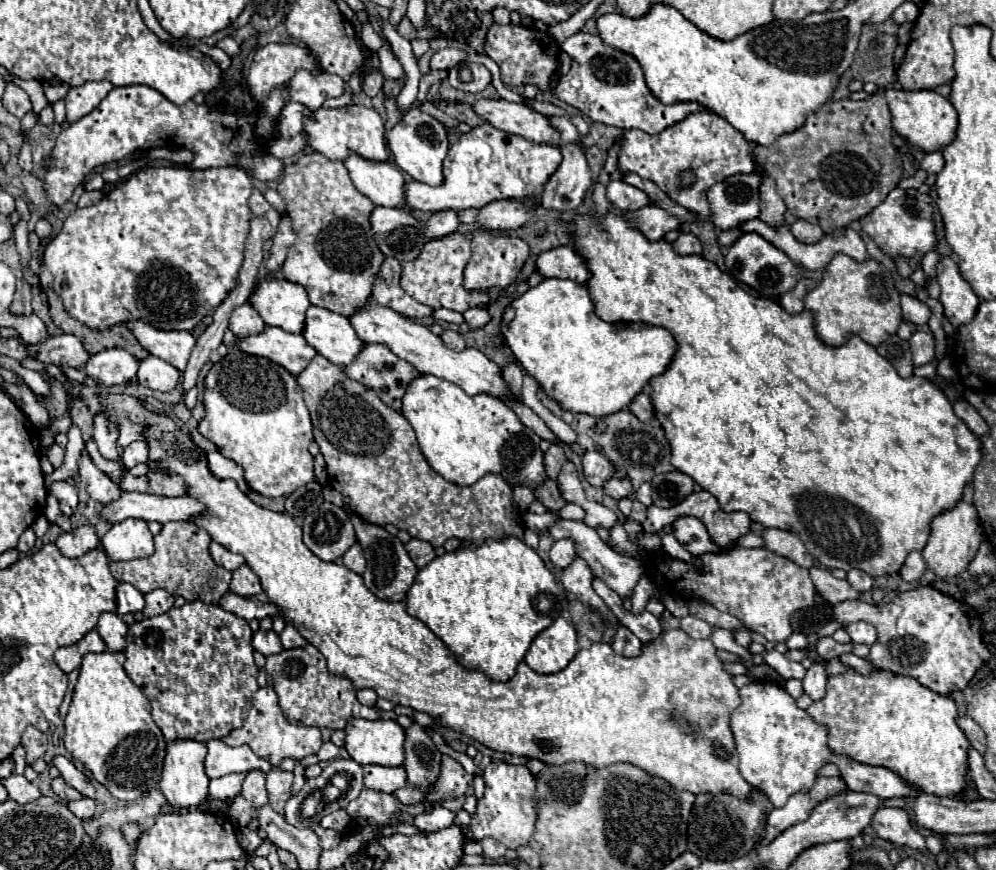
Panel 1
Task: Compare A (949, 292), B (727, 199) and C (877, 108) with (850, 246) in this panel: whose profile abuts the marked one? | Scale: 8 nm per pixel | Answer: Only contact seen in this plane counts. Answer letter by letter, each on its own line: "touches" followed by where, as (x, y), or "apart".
A: apart
B: touches (748, 221)
C: touches (836, 230)

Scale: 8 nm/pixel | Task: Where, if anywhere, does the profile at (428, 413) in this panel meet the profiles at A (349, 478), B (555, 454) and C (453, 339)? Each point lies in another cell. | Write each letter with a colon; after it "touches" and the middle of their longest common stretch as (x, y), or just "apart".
A: touches (437, 471)
B: touches (544, 466)
C: apart

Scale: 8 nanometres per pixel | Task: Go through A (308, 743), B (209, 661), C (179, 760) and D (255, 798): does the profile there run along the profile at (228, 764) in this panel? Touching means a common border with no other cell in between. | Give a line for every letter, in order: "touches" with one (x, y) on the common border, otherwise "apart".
A: touches (251, 749)
B: touches (213, 738)
C: touches (203, 762)
D: touches (257, 769)

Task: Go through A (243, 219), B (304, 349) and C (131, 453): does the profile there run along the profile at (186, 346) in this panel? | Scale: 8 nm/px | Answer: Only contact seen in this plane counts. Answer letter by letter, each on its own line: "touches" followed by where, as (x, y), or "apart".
A: touches (156, 327)
B: apart
C: apart

